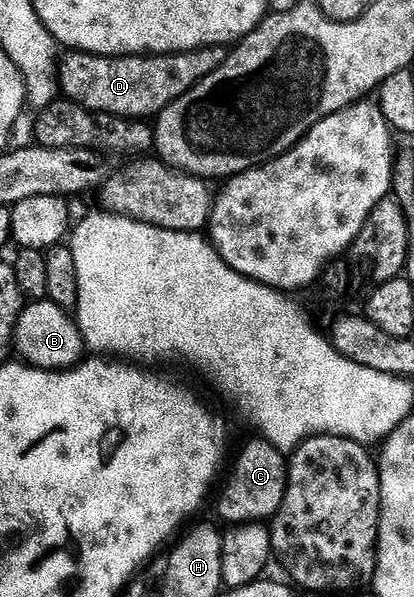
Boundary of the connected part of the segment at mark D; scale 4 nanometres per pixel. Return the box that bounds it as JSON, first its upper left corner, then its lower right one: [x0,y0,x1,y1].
[57,47,225,118]

